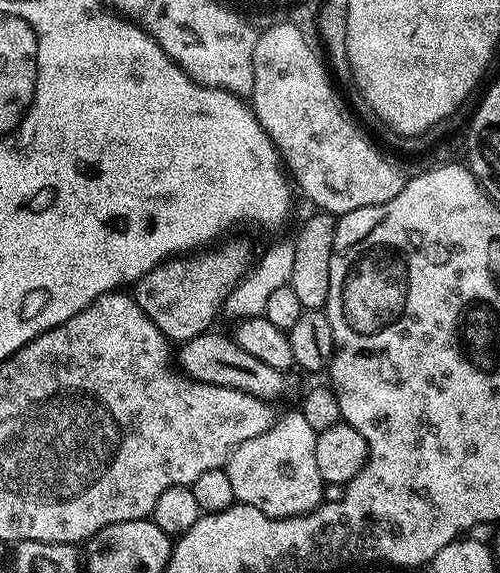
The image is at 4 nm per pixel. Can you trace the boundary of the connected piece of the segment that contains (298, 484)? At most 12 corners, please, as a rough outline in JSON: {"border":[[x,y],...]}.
{"border":[[294,411],[224,466],[235,502],[295,517],[324,501],[317,438]]}

